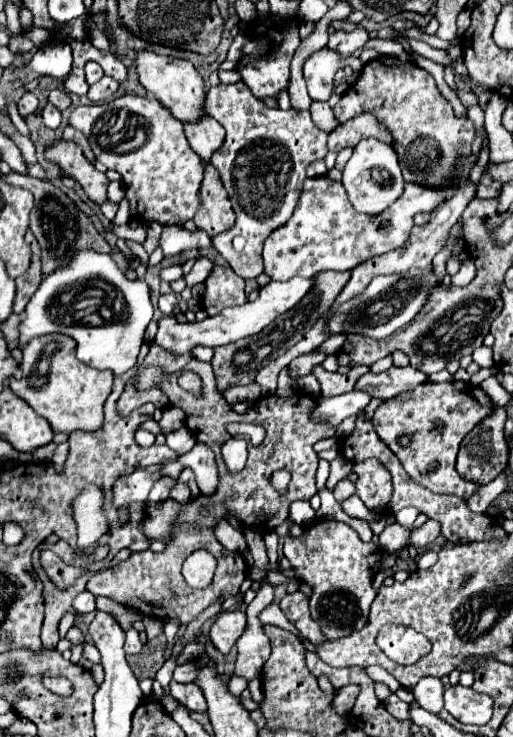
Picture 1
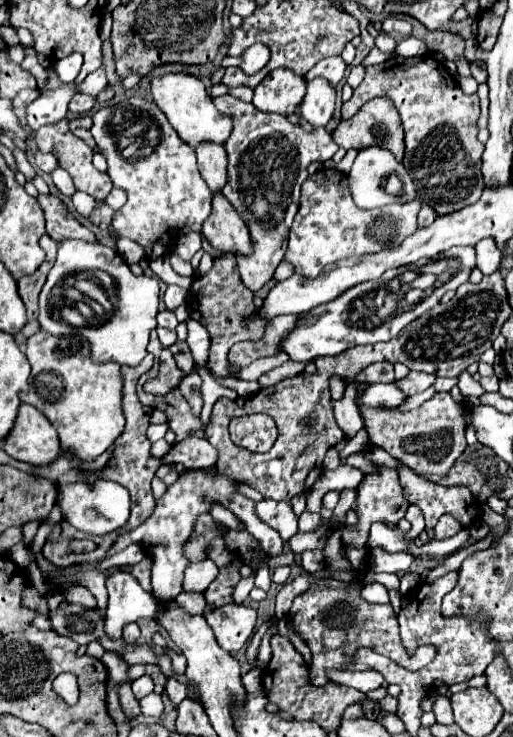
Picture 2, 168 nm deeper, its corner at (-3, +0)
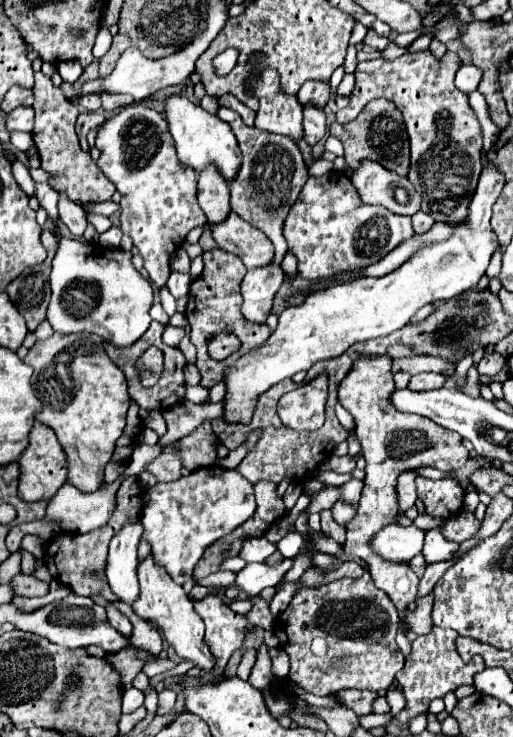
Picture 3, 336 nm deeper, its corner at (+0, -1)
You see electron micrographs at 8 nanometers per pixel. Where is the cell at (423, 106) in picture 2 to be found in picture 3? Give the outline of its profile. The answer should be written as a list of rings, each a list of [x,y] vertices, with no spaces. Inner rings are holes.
[[[418,51],[418,53],[406,53],[394,61],[372,59],[372,61],[360,61],[356,65],[354,77],[356,87],[350,95],[348,107],[340,109],[336,113],[338,123],[346,123],[358,117],[358,113],[364,109],[364,105],[376,97],[386,97],[396,103],[396,107],[402,111],[404,125],[410,139],[410,171],[408,179],[414,185],[414,189],[422,195],[422,211],[432,215],[434,221],[462,221],[466,217],[470,199],[474,197],[478,177],[482,171],[482,133],[480,125],[476,121],[476,115],[472,107],[468,105],[468,95],[458,91],[454,87],[454,75],[460,67],[460,59],[456,53],[446,53],[442,61],[436,61],[430,51]]]

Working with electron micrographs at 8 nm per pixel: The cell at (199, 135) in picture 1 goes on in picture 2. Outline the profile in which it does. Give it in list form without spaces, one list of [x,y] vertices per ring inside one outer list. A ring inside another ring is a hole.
[[[197,146],[197,164],[201,178],[213,194],[221,192],[227,184],[227,154],[223,146]]]

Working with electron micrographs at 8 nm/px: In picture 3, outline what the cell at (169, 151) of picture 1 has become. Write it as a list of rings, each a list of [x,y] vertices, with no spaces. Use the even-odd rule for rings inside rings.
[[[128,105],[106,119],[98,129],[96,147],[102,153],[98,167],[122,195],[120,229],[132,237],[150,281],[162,287],[170,277],[170,255],[194,227],[206,227],[206,215],[196,203],[196,171],[178,163],[166,119],[146,105]]]

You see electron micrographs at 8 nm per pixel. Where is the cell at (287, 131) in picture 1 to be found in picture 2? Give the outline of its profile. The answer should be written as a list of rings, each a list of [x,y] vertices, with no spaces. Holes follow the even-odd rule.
[[[229,94],[215,98],[213,104],[233,120],[233,134],[225,144],[229,154],[229,182],[223,196],[233,204],[251,230],[253,254],[237,256],[237,264],[243,284],[251,292],[257,292],[273,278],[275,268],[283,262],[287,234],[299,208],[303,164],[307,166],[315,160],[325,162],[339,150],[339,146],[325,128],[303,130],[303,126],[291,124],[281,114],[257,112],[253,104],[245,104]]]

